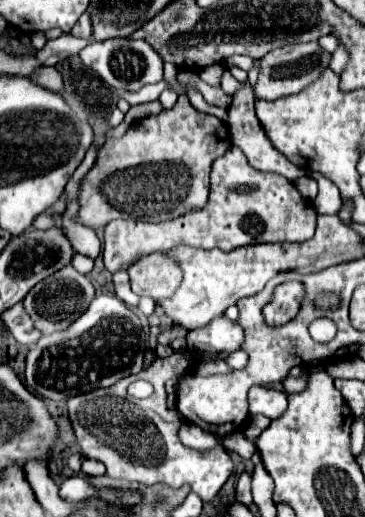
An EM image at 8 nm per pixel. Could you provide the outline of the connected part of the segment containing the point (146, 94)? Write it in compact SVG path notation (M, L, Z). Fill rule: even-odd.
M162 80L159 83L154 84L154 86L152 86L152 84L150 84L150 86L144 86L144 88L138 90L138 92L124 92L122 98L124 98L128 104L136 106L136 104L144 104L144 102L156 100L156 98L160 96L160 92L166 88L167 84Z

